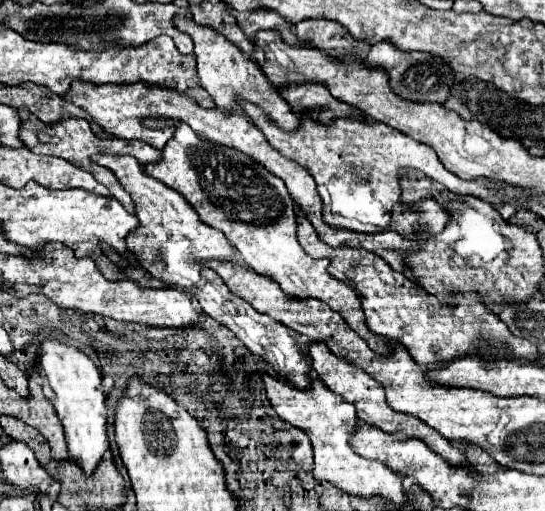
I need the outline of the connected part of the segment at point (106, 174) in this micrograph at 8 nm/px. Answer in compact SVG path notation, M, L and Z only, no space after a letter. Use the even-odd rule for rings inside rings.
M17 108L17 114L23 118L21 122L21 130L19 130L19 138L21 142L33 150L35 154L51 154L51 156L59 156L67 162L71 162L73 166L81 168L81 170L87 170L95 176L97 182L101 182L113 198L117 198L125 210L129 214L133 214L133 200L129 198L129 194L123 190L123 186L117 182L115 174L95 162L89 162L89 156L97 154L97 152L109 152L109 154L129 154L133 158L137 158L141 164L147 164L147 162L155 162L161 158L161 152L157 152L153 146L141 142L141 140L121 140L121 138L97 138L97 134L93 134L91 126L87 120L81 120L81 118L73 118L73 116L67 116L67 118L61 118L61 122L55 122L53 126L41 122L39 118L33 118L33 114L29 114L25 108Z

